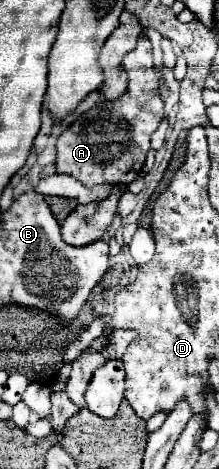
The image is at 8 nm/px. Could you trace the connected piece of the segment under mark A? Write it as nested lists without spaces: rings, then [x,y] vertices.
[[[144,35],[136,49],[126,53],[122,69],[128,73],[126,93],[116,101],[102,101],[70,123],[56,141],[56,171],[72,175],[82,185],[128,185],[144,167],[150,149],[150,135],[164,117],[164,103],[158,95],[158,73],[152,63],[152,45]]]

